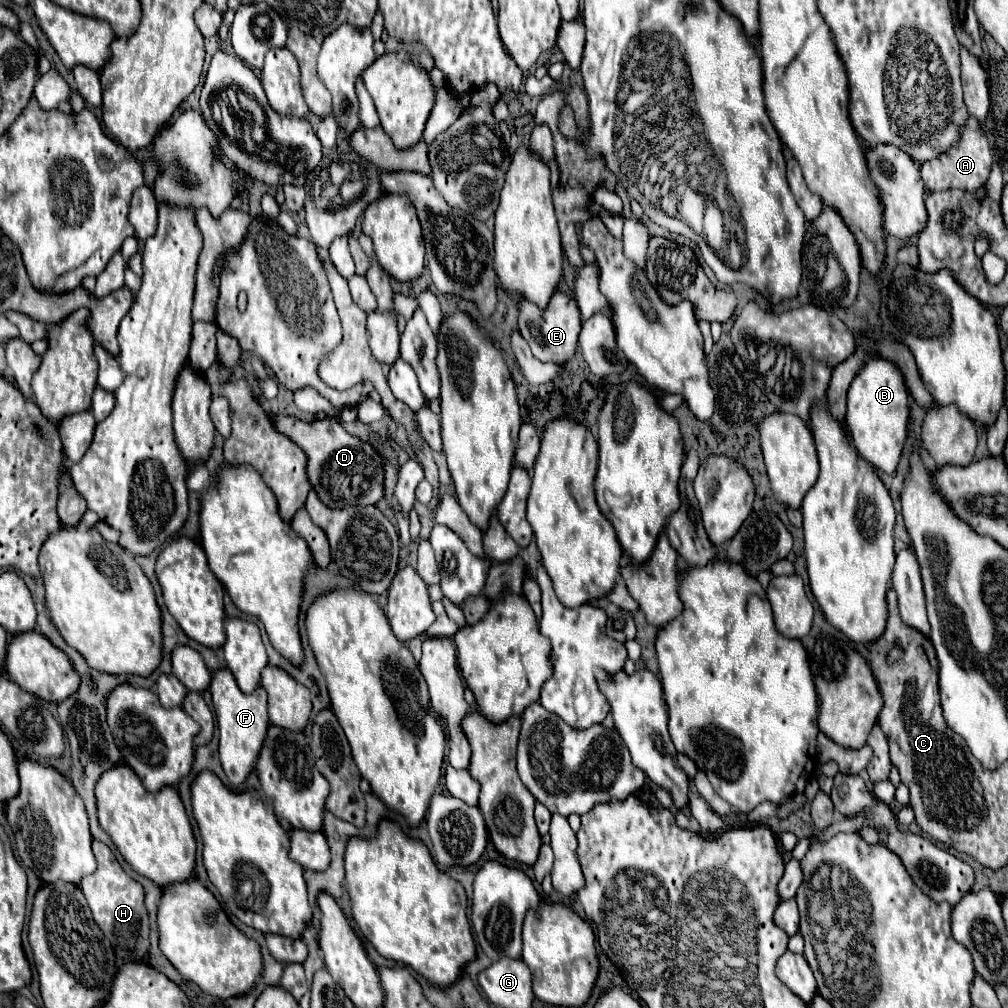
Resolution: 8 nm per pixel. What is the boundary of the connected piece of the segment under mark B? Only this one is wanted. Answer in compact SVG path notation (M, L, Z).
M871 359L863 365L863 369L855 375L849 393L847 393L847 415L845 423L853 437L853 445L857 453L869 461L875 469L893 475L899 457L907 439L907 425L909 425L909 401L911 395L907 391L907 383L899 367L887 359Z

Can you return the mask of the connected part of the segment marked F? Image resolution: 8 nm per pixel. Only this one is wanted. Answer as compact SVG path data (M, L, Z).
M221 667L213 671L209 691L213 695L213 711L219 725L219 759L223 765L223 771L231 785L241 785L247 777L247 773L255 767L257 755L261 751L269 717L267 717L267 693L263 687L258 686L251 695L245 695L239 691L235 677L227 667Z

